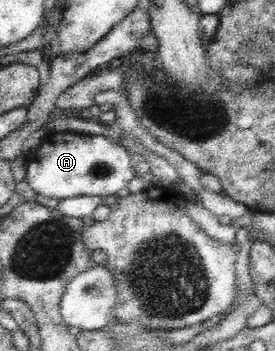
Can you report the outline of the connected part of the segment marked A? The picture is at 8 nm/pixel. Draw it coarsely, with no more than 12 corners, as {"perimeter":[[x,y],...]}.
{"perimeter":[[56,133],[26,154],[24,180],[58,200],[116,195],[131,151]]}

